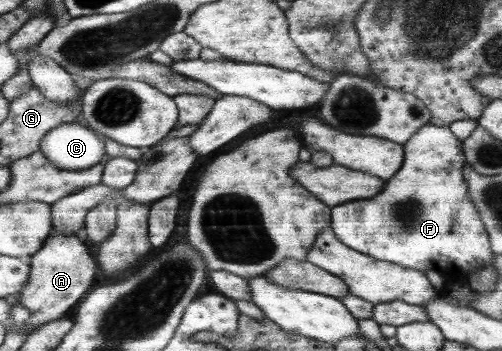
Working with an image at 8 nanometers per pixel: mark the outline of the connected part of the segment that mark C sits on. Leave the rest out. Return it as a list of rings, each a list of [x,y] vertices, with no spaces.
[[[84,121],[63,124],[47,134],[40,148],[59,168],[79,171],[97,166],[108,155],[105,140]]]

